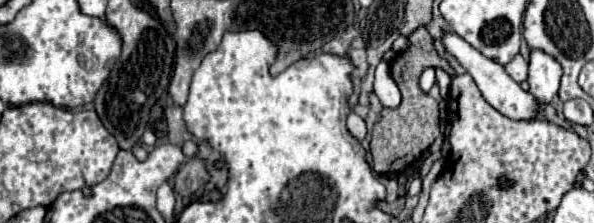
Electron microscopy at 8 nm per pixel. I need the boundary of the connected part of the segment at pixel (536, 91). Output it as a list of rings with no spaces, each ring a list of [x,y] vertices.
[[[531,50],[527,82],[529,82],[529,92],[541,104],[549,104],[553,96],[557,96],[559,78],[561,78],[561,66],[557,64],[557,60],[541,50]]]

